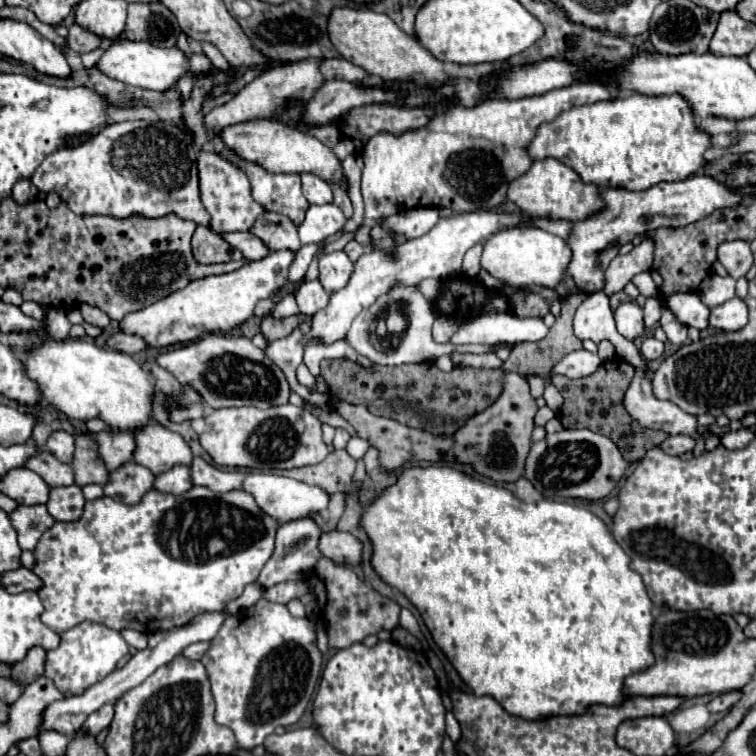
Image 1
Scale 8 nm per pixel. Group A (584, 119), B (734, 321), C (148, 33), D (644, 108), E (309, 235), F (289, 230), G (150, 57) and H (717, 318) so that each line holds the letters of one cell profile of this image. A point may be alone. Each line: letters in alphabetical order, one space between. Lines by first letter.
A D
B H
C
E
F
G

